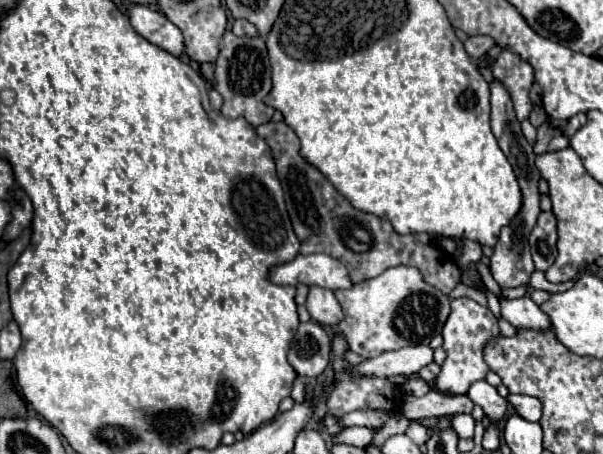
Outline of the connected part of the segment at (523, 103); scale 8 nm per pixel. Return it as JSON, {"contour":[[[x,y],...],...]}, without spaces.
{"contour":[[[505,49],[493,63],[493,77],[503,83],[503,87],[509,91],[513,105],[515,105],[515,115],[519,121],[527,119],[531,113],[531,99],[529,99],[529,89],[533,85],[533,67],[523,61],[517,53]]]}

